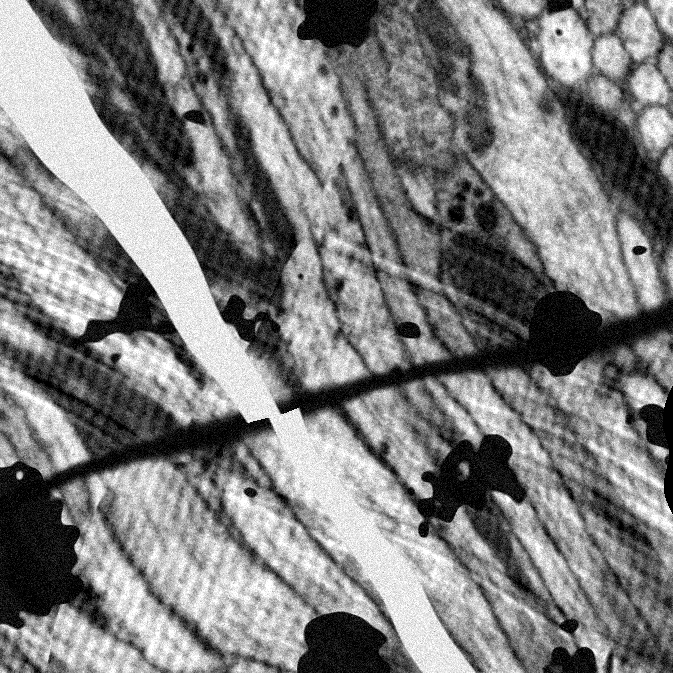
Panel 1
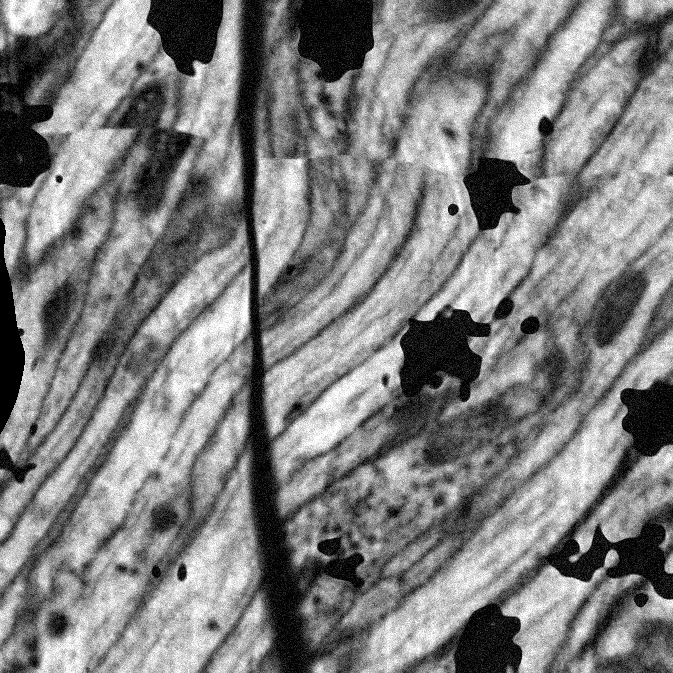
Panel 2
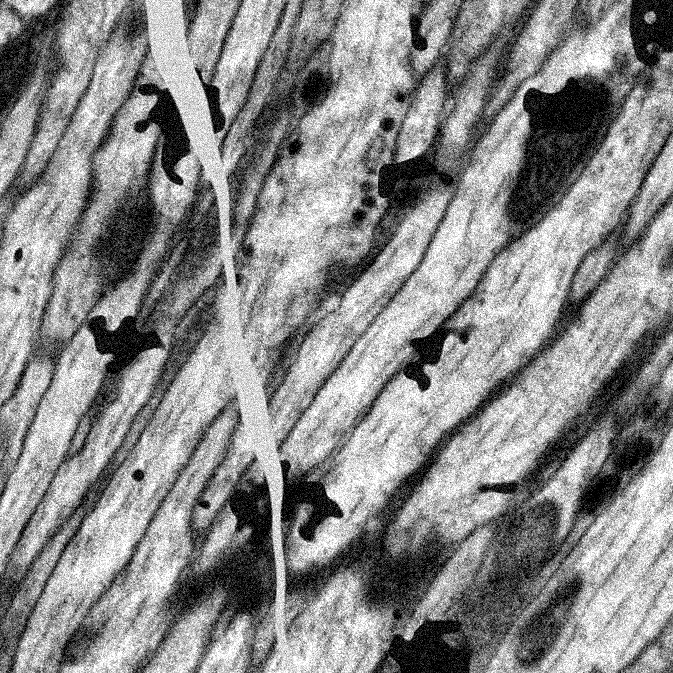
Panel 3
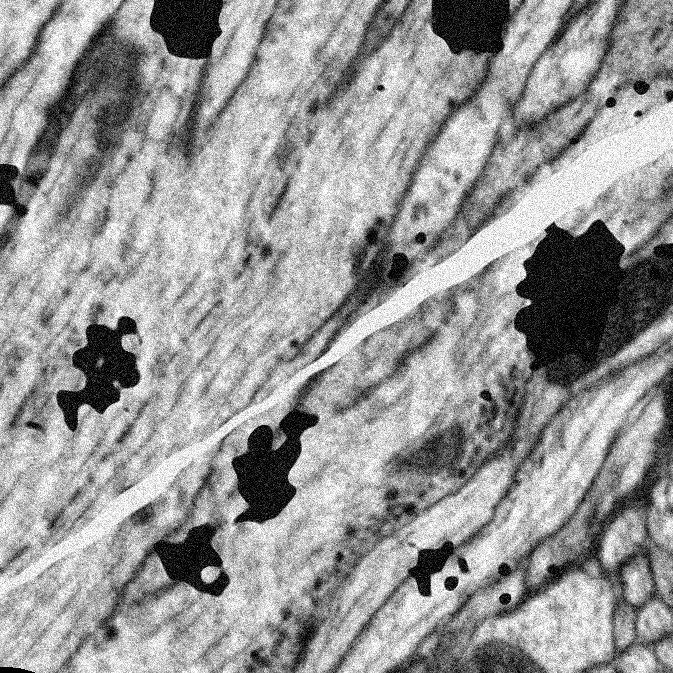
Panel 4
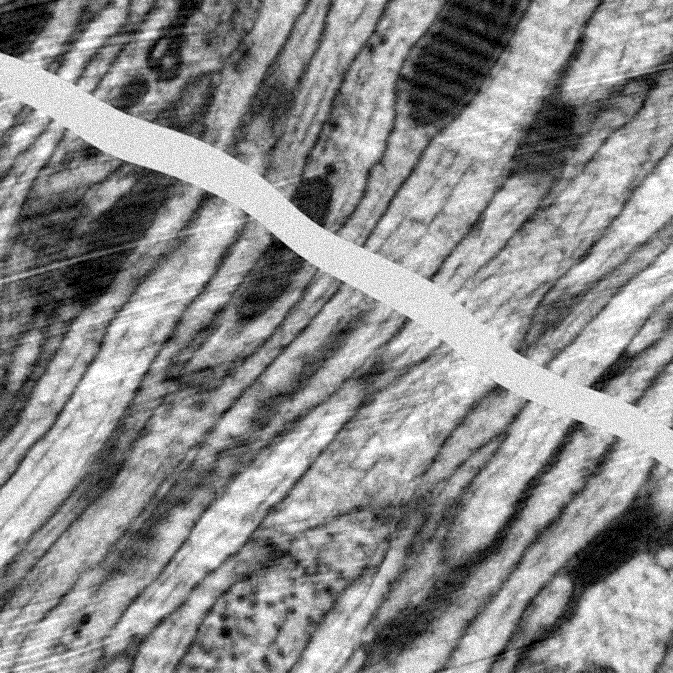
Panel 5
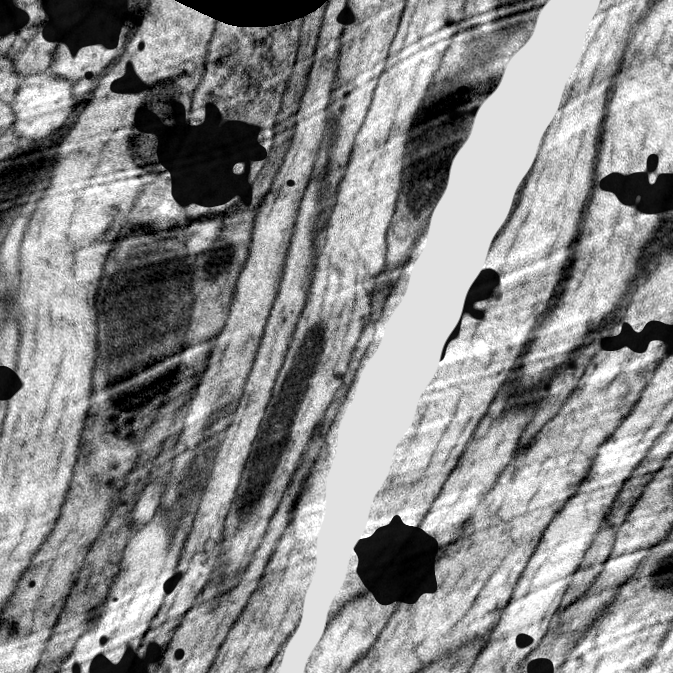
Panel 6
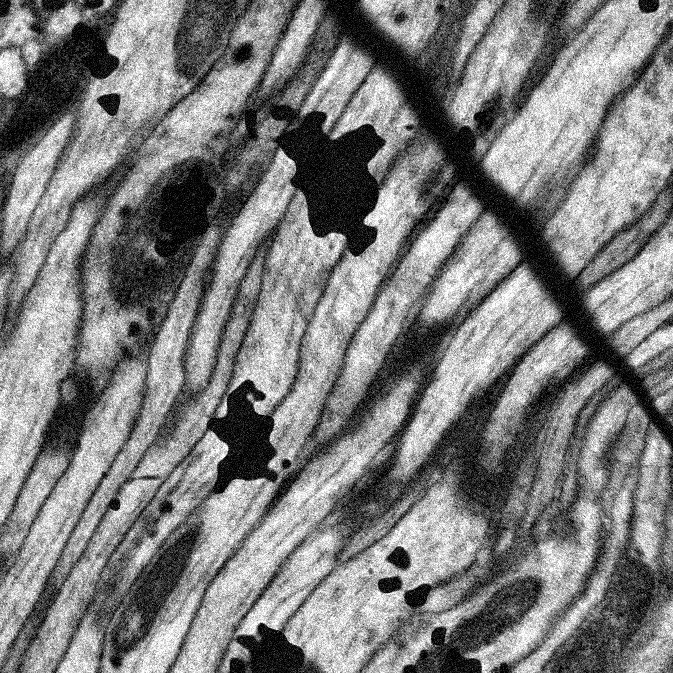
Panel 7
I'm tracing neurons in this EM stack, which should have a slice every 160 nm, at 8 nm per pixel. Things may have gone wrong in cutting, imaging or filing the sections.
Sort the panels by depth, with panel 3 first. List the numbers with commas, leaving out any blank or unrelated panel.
3, 7, 1, 6, 5, 2, 4

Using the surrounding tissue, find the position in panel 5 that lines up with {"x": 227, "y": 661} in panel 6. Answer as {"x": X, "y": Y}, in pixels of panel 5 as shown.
{"x": 103, "y": 587}

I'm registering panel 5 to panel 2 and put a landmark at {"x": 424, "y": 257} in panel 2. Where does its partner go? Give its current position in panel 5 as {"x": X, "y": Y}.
{"x": 333, "y": 317}

